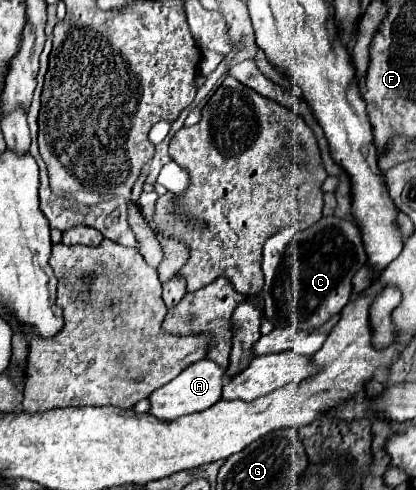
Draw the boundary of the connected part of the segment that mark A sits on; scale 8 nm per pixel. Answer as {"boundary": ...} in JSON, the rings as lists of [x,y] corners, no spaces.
{"boundary":[[[200,360],[192,366],[188,366],[186,370],[180,372],[178,378],[174,378],[172,382],[164,384],[162,388],[158,388],[156,392],[150,394],[150,404],[152,404],[150,414],[156,418],[162,418],[162,420],[174,420],[174,418],[210,408],[212,404],[222,400],[224,374],[226,374],[226,370],[218,368],[218,364],[212,360]]]}

